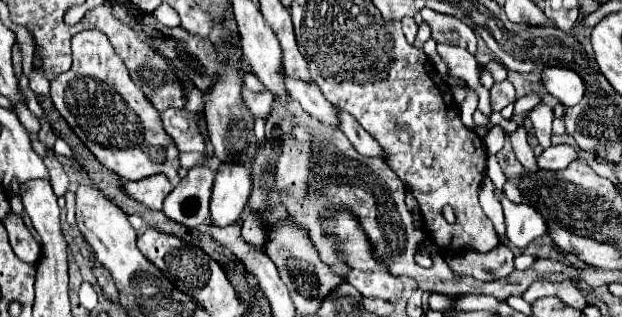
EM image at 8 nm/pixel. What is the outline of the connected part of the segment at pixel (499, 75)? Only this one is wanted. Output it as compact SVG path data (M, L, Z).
M491 61L491 63L487 63L487 65L485 65L485 69L493 75L495 83L499 83L499 81L505 81L505 79L507 79L507 69L505 69L499 61Z

